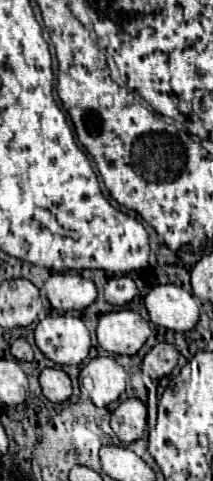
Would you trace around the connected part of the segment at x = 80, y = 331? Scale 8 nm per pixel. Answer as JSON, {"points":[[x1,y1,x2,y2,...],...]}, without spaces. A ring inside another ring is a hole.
{"points":[[47,316,35,326,35,344,55,364,71,366,87,358,91,336,77,316]]}

